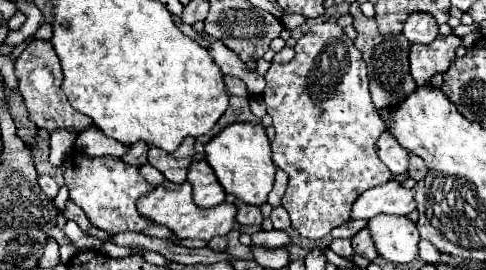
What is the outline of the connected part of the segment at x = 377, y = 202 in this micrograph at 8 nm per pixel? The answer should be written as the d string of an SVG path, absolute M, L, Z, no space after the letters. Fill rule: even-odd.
M390 180L382 186L366 190L352 206L352 218L364 218L370 220L376 214L396 214L396 216L408 216L412 210L416 210L414 202L414 190L404 188L400 182Z

